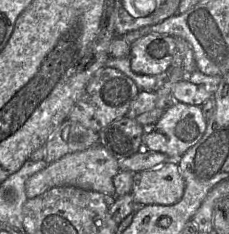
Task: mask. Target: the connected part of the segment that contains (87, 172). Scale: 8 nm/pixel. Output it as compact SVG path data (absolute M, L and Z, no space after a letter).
M98 144L84 151L67 154L33 174L27 180L26 195L27 198L33 198L52 187L63 185L114 195L113 178L119 171L120 160L114 157L103 145Z

